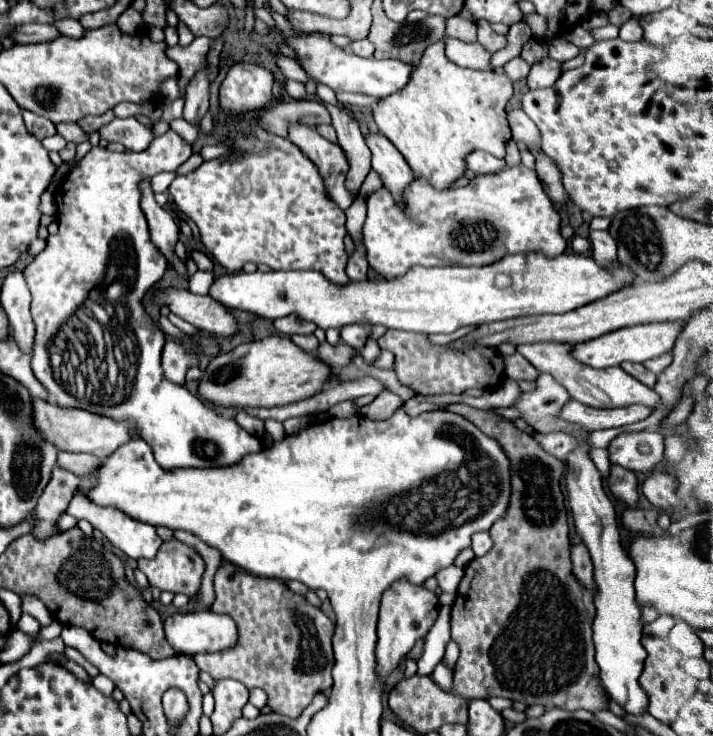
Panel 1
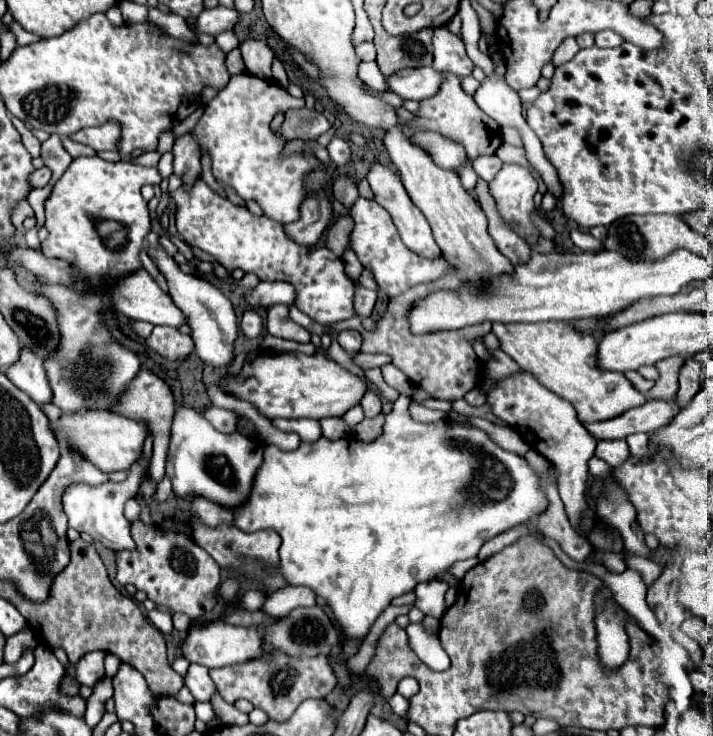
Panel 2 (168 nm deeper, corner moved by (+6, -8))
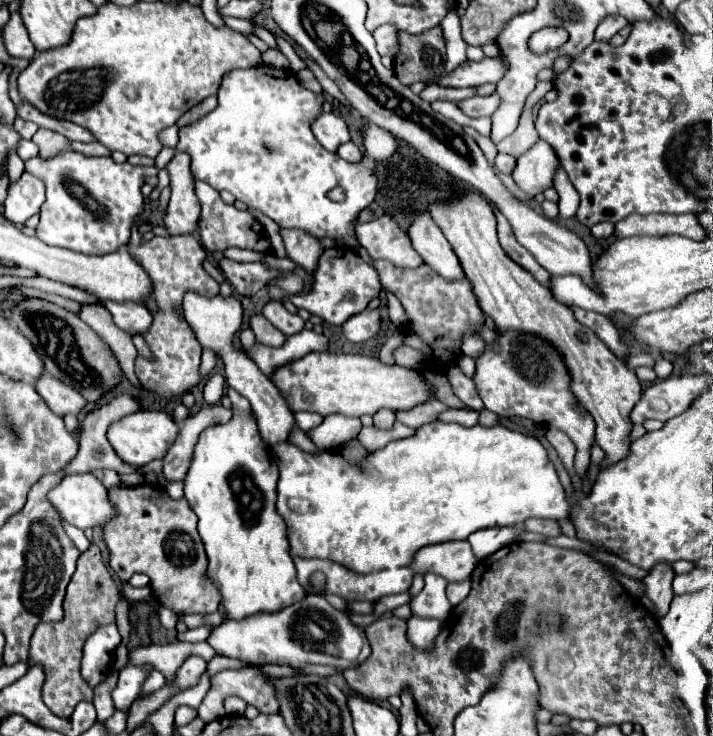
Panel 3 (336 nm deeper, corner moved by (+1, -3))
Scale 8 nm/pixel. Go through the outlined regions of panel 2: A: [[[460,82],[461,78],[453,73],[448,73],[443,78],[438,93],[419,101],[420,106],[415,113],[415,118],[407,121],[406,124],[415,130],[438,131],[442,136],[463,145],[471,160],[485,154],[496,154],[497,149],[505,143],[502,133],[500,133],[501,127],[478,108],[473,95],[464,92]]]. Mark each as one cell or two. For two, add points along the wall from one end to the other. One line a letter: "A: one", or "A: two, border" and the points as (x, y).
A: one

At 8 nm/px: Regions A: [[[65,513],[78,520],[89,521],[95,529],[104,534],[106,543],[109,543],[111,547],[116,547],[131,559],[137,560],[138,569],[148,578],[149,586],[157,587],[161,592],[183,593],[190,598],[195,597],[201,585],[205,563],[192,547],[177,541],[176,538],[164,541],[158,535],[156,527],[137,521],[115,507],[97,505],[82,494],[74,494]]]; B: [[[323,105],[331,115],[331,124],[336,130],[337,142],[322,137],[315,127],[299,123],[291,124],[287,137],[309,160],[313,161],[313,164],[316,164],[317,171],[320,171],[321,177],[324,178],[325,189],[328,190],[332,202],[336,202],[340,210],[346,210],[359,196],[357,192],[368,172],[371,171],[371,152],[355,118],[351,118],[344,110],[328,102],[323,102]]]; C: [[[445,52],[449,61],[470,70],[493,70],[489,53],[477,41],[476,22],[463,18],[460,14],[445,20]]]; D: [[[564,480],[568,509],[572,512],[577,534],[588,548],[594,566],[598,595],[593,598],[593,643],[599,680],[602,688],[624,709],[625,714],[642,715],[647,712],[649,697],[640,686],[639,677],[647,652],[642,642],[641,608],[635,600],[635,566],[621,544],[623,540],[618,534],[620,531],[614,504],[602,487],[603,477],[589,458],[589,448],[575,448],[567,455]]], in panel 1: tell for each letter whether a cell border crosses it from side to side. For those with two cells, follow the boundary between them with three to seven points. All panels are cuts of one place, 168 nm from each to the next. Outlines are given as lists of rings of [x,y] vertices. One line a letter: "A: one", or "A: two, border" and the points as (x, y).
A: two, border (164, 541), (152, 558), (136, 559)
B: two, border (337, 141), (348, 161), (346, 187), (350, 191), (356, 192)
C: two, border (446, 35), (465, 41), (476, 40)
D: one

